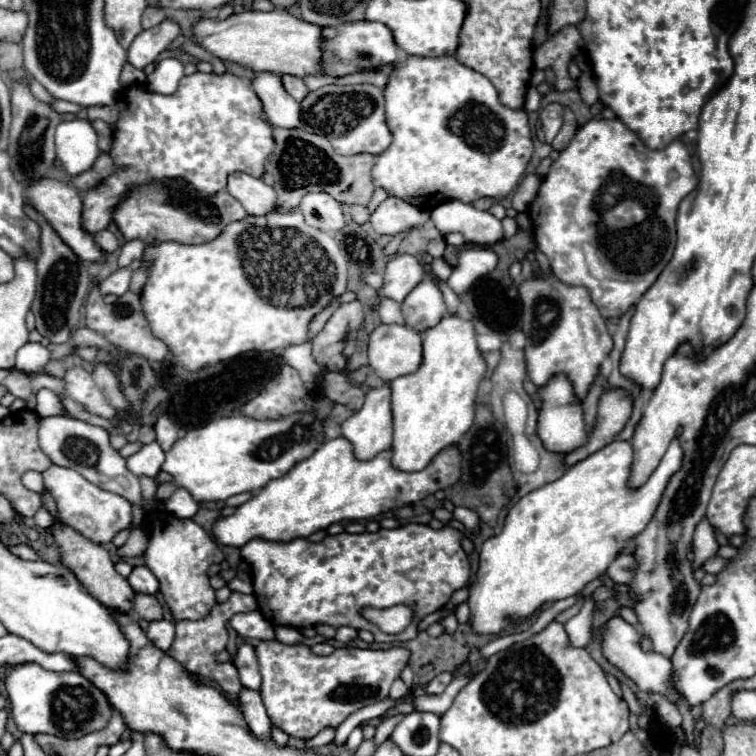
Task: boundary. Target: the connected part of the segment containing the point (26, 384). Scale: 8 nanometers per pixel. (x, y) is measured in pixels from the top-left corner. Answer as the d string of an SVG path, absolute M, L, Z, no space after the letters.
M12 373L12 375L8 375L8 377L2 381L2 385L6 385L12 395L16 395L16 397L22 399L22 401L26 401L26 407L28 407L28 409L34 409L34 407L36 407L34 391L32 391L32 387L30 387L30 379L28 379L28 377L24 377L24 375L20 375L20 373Z

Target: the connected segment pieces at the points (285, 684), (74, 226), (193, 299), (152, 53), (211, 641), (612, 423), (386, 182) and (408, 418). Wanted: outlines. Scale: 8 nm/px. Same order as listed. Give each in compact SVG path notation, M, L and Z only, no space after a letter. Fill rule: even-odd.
M272 639L260 641L260 645L256 647L256 655L260 661L260 675L262 675L260 695L268 711L268 717L288 735L306 739L318 735L324 727L338 727L354 711L388 697L392 681L400 677L410 657L406 647L390 647L384 651L378 649L376 677L380 679L376 679L376 683L364 683L362 667L352 647L340 647L334 653L320 657L310 653L310 647L304 643L286 645L280 643L278 639ZM378 653L382 653L382 657ZM384 653L390 653L390 657L386 657Z
M42 177L40 181L32 181L32 185L28 185L26 189L26 201L52 225L52 229L56 229L56 233L60 235L60 239L84 261L102 261L104 259L104 251L94 243L92 235L88 235L82 229L82 195L70 187L68 183L54 179L54 177Z
M292 209L288 213L282 211L272 211L264 217L252 217L246 215L244 221L232 221L216 239L204 243L204 245L184 245L176 241L154 241L146 245L142 263L146 263L146 285L142 289L140 301L144 315L148 317L148 325L152 325L152 335L160 337L170 349L170 359L176 365L182 365L188 371L200 371L208 365L216 365L220 361L238 357L240 353L246 351L280 351L290 345L298 345L306 341L306 331L314 315L318 315L330 301L332 295L342 295L346 291L346 269L348 269L348 259L342 255L336 239L330 233L320 233L320 229L312 229L306 221L300 209Z
M172 19L162 21L160 25L152 29L144 29L136 39L132 41L128 49L128 63L136 69L144 69L146 65L154 63L156 57L170 47L170 43L180 35L180 25Z
M232 591L230 599L214 605L214 609L210 611L208 617L204 617L200 621L178 621L176 623L176 639L174 639L172 647L168 649L168 655L174 657L178 663L182 663L190 673L200 675L204 679L220 681L220 689L230 699L236 699L240 693L240 687L242 687L240 679L238 679L238 671L232 663L216 663L216 655L220 649L226 647L226 641L228 641L226 621L230 621L230 617L240 611L256 611L256 609L258 609L258 603L256 603L254 595L244 595L244 593Z
M612 389L604 391L598 403L598 425L594 427L590 441L584 447L568 453L564 457L564 467L566 469L572 467L574 463L582 461L590 453L608 445L614 439L614 435L618 435L624 429L630 411L632 411L632 399L624 391L612 391Z
M408 55L404 61L392 65L388 83L384 87L384 99L386 99L386 125L392 133L392 143L384 153L378 155L372 167L372 181L376 187L386 189L388 195L404 199L406 203L422 209L430 209L436 203L448 199L460 199L464 203L472 203L480 197L502 199L510 191L514 191L516 185L520 183L524 169L532 157L528 113L524 109L514 111L504 107L498 101L494 85L482 73L468 69L452 55L444 57ZM468 125L476 127L476 131L466 133ZM472 135L480 137L482 143L476 143Z
M446 315L432 329L424 329L420 367L390 383L394 413L392 465L396 469L422 471L436 453L462 439L472 427L474 401L484 373L486 361L476 345L476 331L470 319Z

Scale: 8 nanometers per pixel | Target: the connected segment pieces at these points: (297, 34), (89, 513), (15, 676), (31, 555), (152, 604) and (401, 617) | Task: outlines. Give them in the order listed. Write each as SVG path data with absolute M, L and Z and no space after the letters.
M274 9L274 11L242 11L232 13L226 19L210 19L200 17L194 25L194 41L198 45L204 45L208 53L212 53L216 59L238 63L254 73L276 73L276 75L296 75L306 77L310 73L320 73L320 57L322 57L322 45L320 45L320 27L300 21L294 15L290 15L286 9Z
M50 465L42 475L44 475L44 487L54 495L58 503L60 519L66 525L74 527L76 531L80 531L90 541L110 543L116 537L116 533L132 525L132 503L130 501L126 501L124 497L116 493L96 487L94 483L86 481L80 473L76 473L74 469Z
M24 663L12 667L4 683L12 703L12 719L22 733L48 733L64 739L76 739L96 729L104 729L112 715L108 697L78 671L56 673L46 671L36 663Z
M24 543L12 545L12 547L8 547L8 549L12 549L12 553L16 553L16 557L20 557L20 559L24 559L24 561L38 561L38 559L40 559L40 555L38 555L32 547L28 547L28 545L24 545Z
M136 593L136 601L132 601L132 611L138 617L146 619L146 621L158 621L158 619L162 619L162 605L152 595Z
M394 605L388 609L362 609L360 615L374 625L378 625L384 633L400 633L413 619L410 605Z

